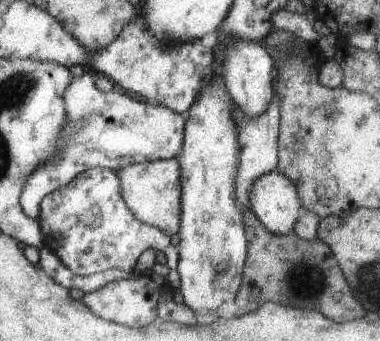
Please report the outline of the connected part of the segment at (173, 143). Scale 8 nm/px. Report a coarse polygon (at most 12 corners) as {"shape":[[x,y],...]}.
{"shape":[[87,71],[62,98],[59,152],[19,198],[42,199],[85,170],[174,158],[180,113],[100,92]]}

